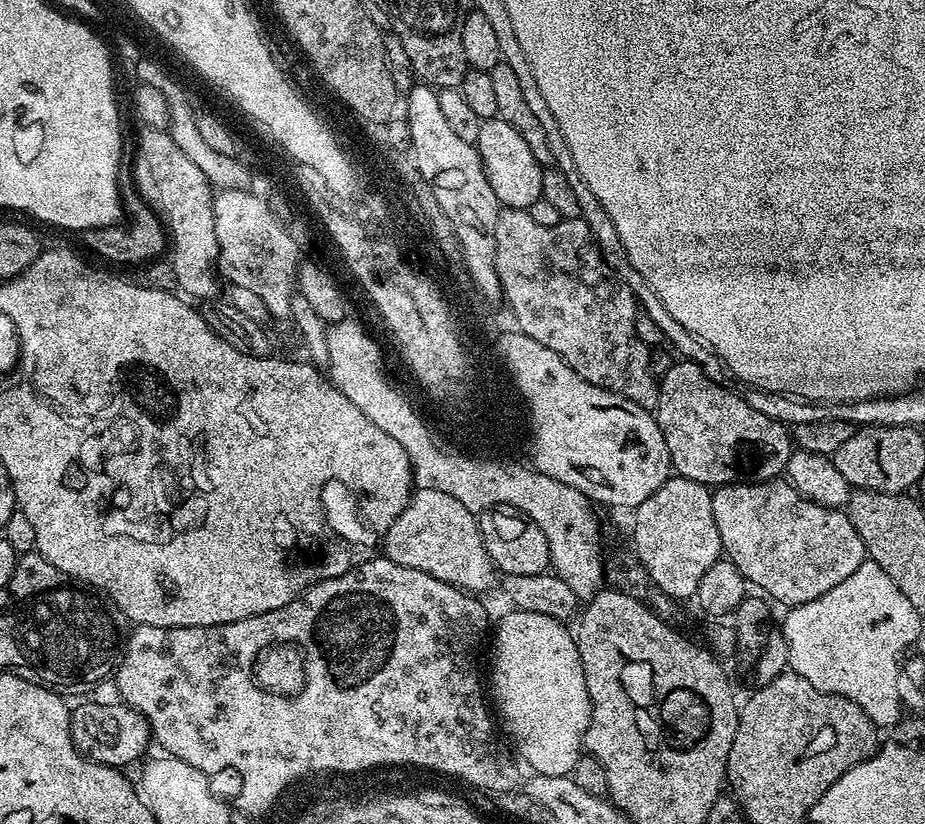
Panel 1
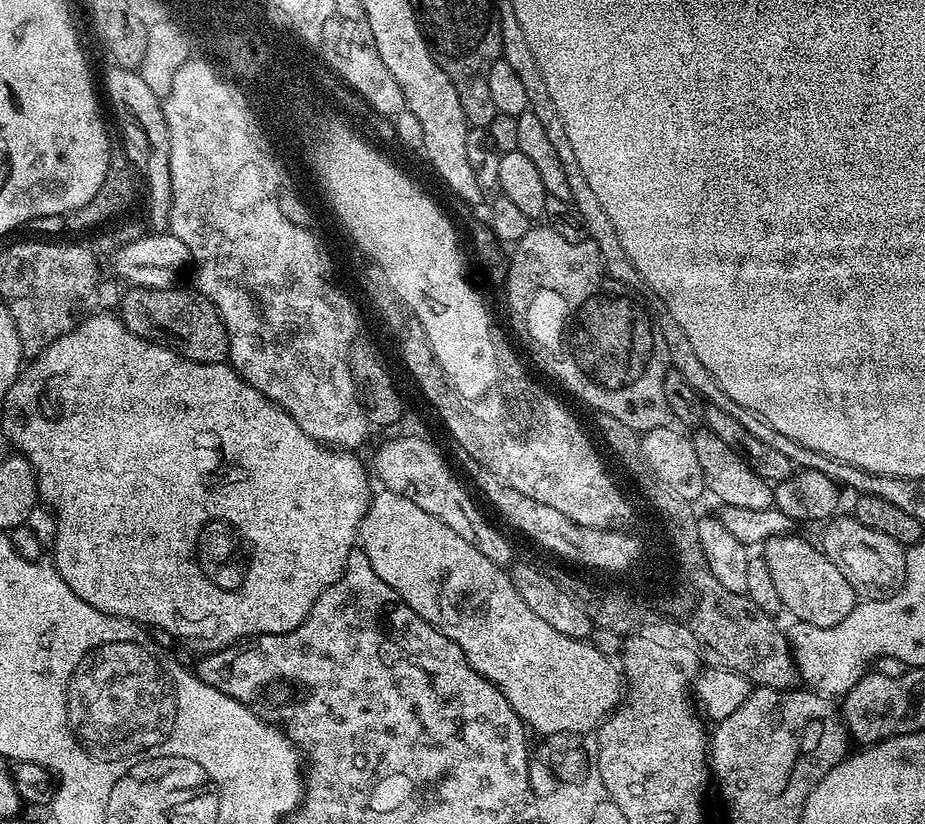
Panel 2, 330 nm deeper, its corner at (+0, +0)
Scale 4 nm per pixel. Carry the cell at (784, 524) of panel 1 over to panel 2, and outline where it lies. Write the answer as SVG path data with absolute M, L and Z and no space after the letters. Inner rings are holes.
M796 535L771 536L762 545L762 555L766 566L770 566L778 598L785 609L789 608L796 615L799 623L832 628L856 609L857 594L850 582L846 582L842 570L838 570L838 566L826 558L823 550Z

